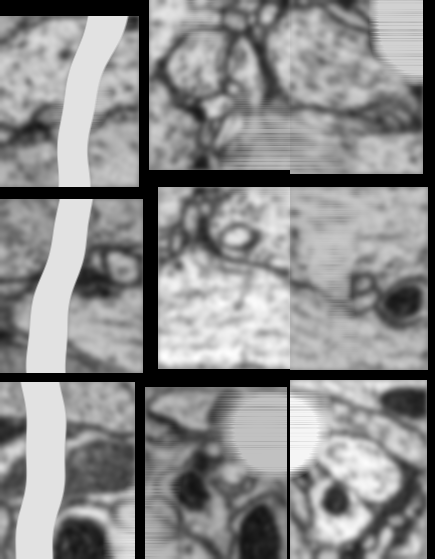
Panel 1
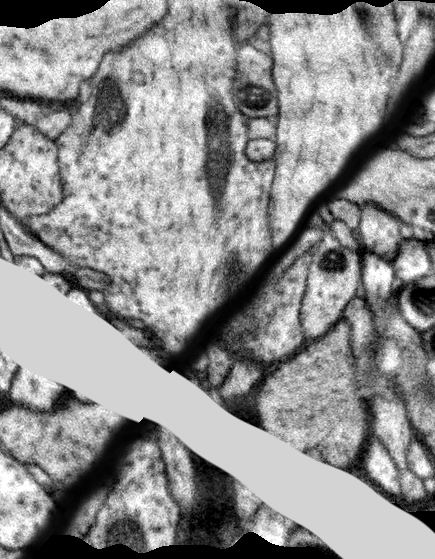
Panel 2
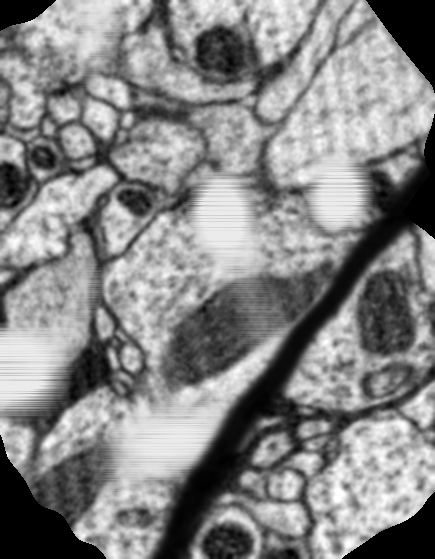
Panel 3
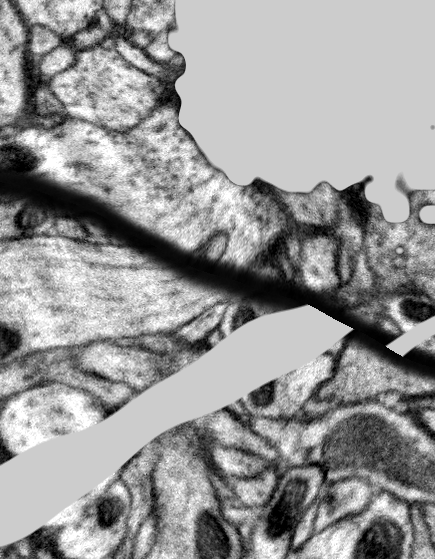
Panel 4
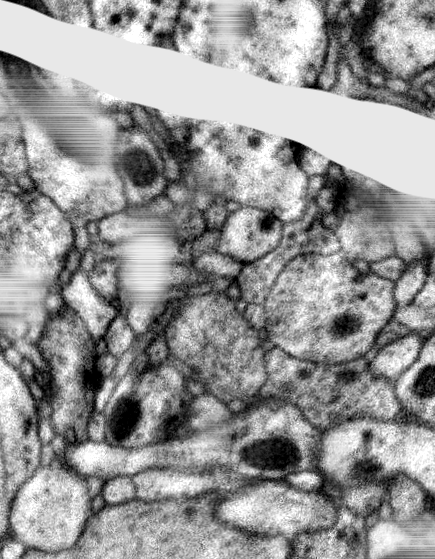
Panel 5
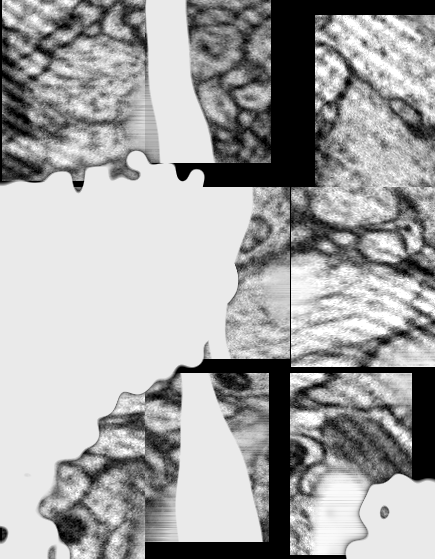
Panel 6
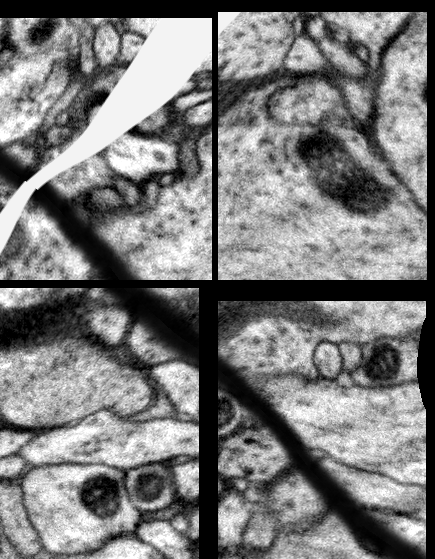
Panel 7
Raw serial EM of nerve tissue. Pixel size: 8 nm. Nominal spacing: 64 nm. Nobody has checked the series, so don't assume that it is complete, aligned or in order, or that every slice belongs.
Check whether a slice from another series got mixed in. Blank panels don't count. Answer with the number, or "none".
5

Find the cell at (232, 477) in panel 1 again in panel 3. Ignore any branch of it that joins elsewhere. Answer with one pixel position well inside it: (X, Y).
(75, 142)

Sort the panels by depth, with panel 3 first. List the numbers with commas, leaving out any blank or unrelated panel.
3, 7, 2, 4, 6, 1

